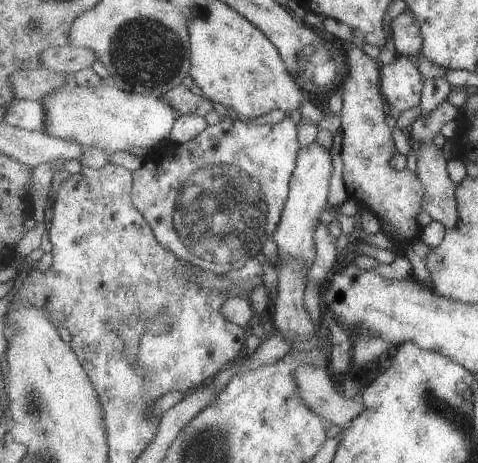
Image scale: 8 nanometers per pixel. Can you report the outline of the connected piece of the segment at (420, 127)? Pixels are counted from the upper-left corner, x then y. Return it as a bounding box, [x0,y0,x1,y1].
[411,99,459,229]

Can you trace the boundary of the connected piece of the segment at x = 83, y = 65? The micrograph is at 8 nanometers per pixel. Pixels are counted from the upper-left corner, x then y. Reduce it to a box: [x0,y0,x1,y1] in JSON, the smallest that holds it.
[41,43,98,78]

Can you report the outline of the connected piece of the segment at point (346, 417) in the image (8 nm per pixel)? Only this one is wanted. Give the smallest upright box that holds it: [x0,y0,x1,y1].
[295,366,367,430]

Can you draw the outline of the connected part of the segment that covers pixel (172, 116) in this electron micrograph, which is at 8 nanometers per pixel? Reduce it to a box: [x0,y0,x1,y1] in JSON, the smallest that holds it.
[41,81,180,154]

